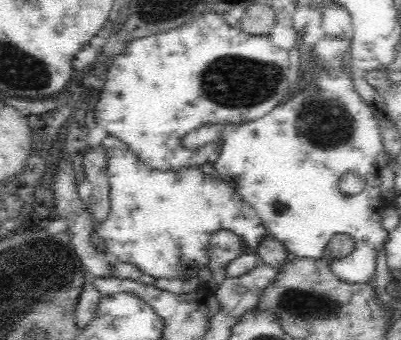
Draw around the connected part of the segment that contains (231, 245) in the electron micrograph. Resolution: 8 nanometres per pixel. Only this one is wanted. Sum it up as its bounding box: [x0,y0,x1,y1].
[205,231,244,291]

